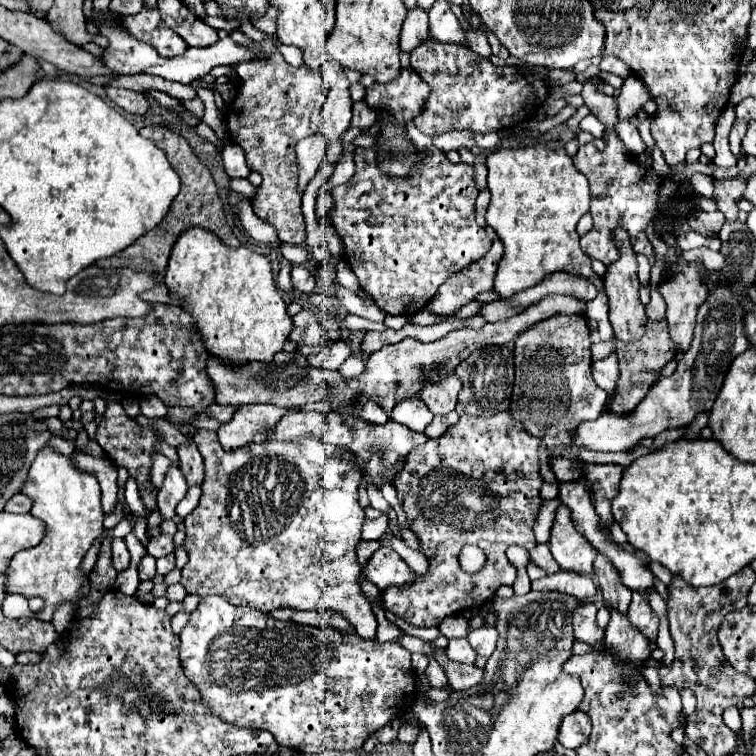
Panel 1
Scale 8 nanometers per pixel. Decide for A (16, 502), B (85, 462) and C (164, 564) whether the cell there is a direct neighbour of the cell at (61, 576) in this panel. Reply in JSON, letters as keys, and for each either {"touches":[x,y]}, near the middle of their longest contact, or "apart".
{"A":{"touches":[30,499]},"B":{"touches":[96,481]},"C":"apart"}

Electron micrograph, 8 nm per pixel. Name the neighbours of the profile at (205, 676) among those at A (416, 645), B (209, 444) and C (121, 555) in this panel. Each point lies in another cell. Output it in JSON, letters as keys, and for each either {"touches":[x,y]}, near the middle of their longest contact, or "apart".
{"A":{"touches":[404,647]},"B":{"touches":[235,605]},"C":"apart"}

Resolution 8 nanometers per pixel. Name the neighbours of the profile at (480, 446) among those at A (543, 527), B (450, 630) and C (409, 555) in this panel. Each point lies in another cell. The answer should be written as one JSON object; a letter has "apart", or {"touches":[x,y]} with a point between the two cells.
{"A":{"touches":[534,523]},"B":{"touches":[447,617]},"C":{"touches":[428,563]}}

